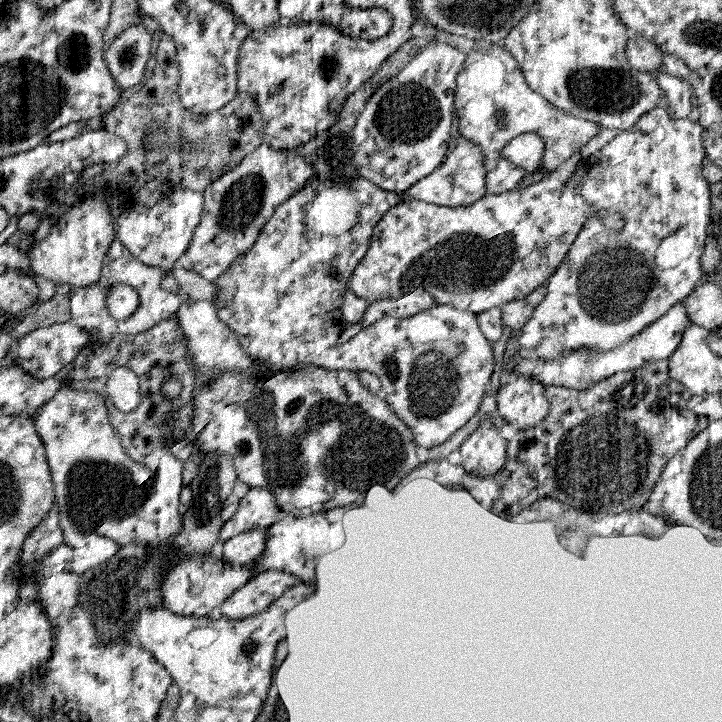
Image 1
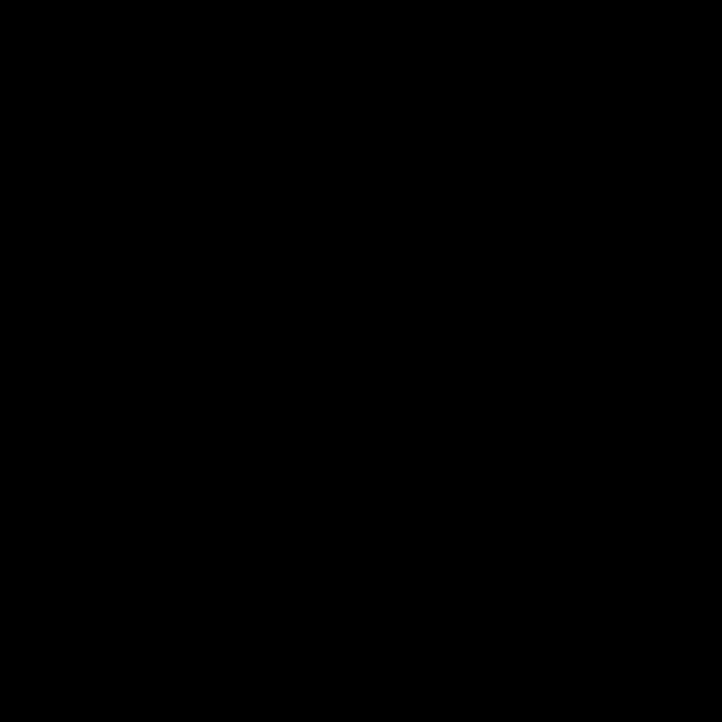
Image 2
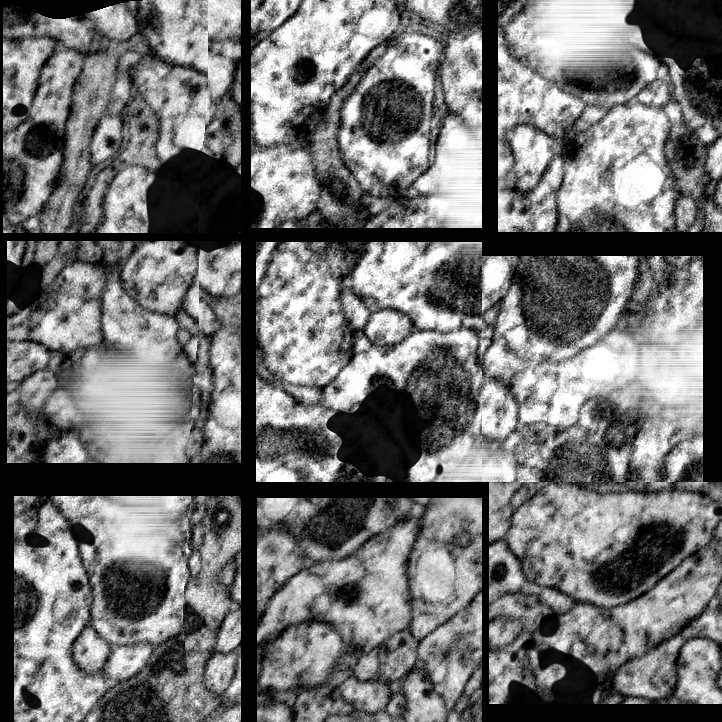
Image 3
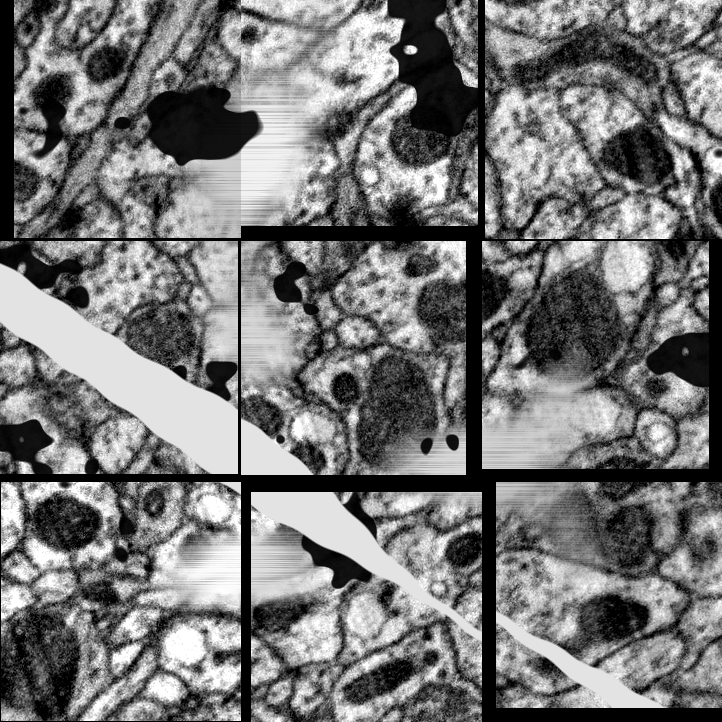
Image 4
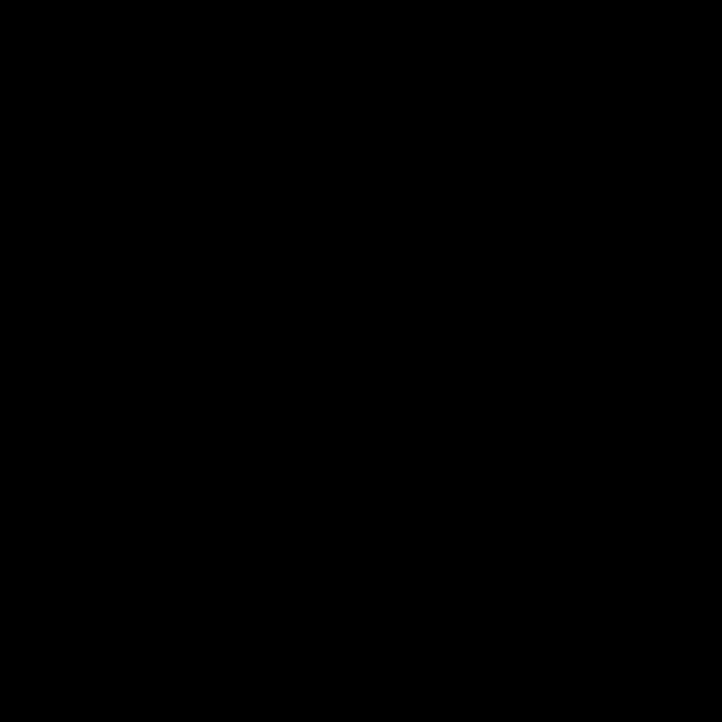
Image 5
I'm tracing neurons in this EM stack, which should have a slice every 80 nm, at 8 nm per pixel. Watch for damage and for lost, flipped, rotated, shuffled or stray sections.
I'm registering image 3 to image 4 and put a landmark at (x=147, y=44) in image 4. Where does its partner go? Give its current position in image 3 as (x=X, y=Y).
(x=76, y=116)

